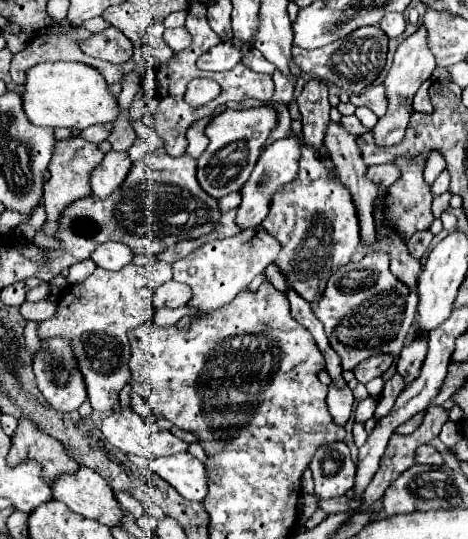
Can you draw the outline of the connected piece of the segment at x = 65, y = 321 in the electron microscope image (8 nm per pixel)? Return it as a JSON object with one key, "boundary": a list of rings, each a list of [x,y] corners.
{"boundary":[[[154,261],[150,265],[130,263],[120,271],[106,271],[98,267],[86,281],[70,285],[70,289],[58,299],[56,315],[38,325],[40,339],[62,337],[72,345],[92,409],[110,411],[118,403],[120,389],[130,379],[130,349],[126,331],[154,319],[154,291],[170,279],[172,265],[166,261]]]}

